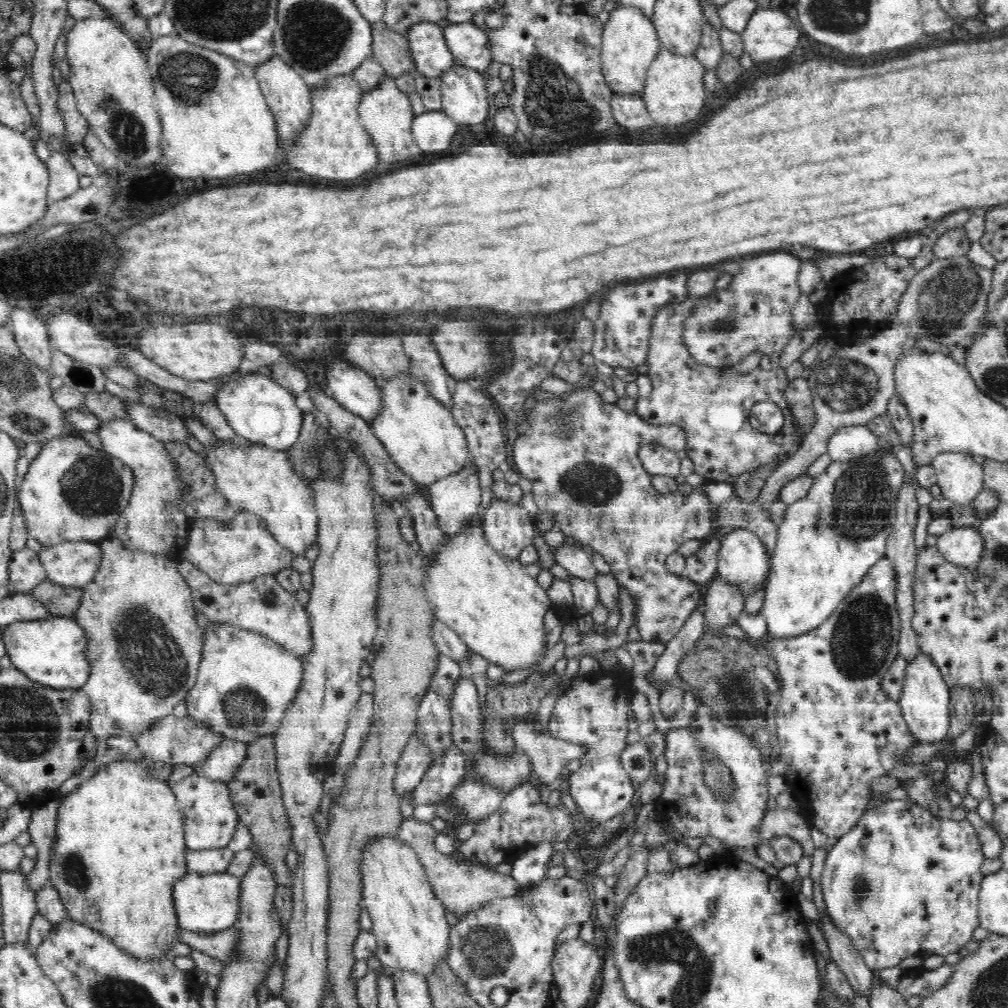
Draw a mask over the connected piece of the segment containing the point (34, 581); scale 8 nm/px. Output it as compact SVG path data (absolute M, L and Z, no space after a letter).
M25 547L12 553L8 565L10 594L31 594L47 578L36 552Z

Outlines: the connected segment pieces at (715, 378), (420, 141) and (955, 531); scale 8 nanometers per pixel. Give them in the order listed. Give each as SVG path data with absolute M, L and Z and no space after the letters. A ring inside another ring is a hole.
M720 270L717 274L717 279L712 289L705 296L694 298L685 298L682 302L678 301L676 304L666 304L656 309L653 316L652 324L649 328L648 350L645 358L645 365L648 366L647 375L652 383L652 393L647 398L638 399L635 408L638 414L642 415L644 420L655 424L677 424L686 430L688 435L688 442L686 452L690 460L695 465L695 472L702 474L706 481L709 482L724 482L732 484L736 479L742 475L752 475L754 472L759 472L762 468L776 468L784 461L794 458L802 450L804 441L812 430L812 424L808 427L804 424L799 424L798 417L792 414L792 409L785 398L786 388L788 388L789 378L785 373L785 369L780 366L775 369L776 376L772 376L772 386L770 386L770 378L762 376L764 370L760 367L754 368L752 372L746 374L738 374L738 376L746 376L748 382L746 384L736 384L736 378L730 376L734 374L728 367L712 367L704 368L702 363L699 363L694 357L690 349L687 347L684 334L687 331L687 322L690 319L700 304L706 303L711 299L718 299L722 292L726 292L732 288L734 284L734 277L726 270ZM762 402L770 402L778 407L784 413L784 425L780 432L776 434L764 434L757 432L753 427L749 427L750 421L748 417L752 408L756 404Z
M424 112L415 116L411 134L421 154L438 154L448 150L458 126L443 112Z
M974 527L951 528L937 538L936 552L949 564L958 568L972 568L978 564L982 539Z

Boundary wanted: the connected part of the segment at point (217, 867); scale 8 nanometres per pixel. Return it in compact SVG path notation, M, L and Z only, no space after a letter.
M227 846L199 851L186 848L184 862L187 873L221 874L226 871L234 856L235 852Z

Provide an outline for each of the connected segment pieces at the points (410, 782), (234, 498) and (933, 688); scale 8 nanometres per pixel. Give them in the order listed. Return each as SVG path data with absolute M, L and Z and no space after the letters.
M415 728L397 764L394 785L398 795L404 791L416 789L430 765L435 761L436 753L428 743L427 734Z
M214 439L198 453L207 472L212 475L218 492L241 510L256 513L267 521L276 539L302 554L316 542L317 514L310 489L294 474L283 451L254 444L246 439Z
M919 651L909 660L902 677L902 690L897 703L901 719L908 732L914 734L915 740L924 743L938 743L944 740L950 726L949 686L932 656Z

